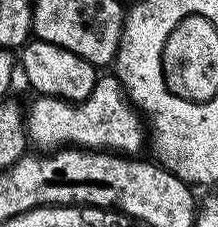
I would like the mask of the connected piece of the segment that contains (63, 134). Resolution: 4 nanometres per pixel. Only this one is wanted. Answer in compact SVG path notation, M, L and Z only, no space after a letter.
M108 76L100 77L96 81L93 92L84 102L65 102L61 98L49 98L39 96L34 99L32 106L26 107L27 137L32 143L35 142L40 151L50 152L60 148L82 148L84 150L98 150L100 152L114 152L124 156L135 156L140 153L139 149L145 146L145 122L138 110L127 96L127 91L119 83L118 78Z

